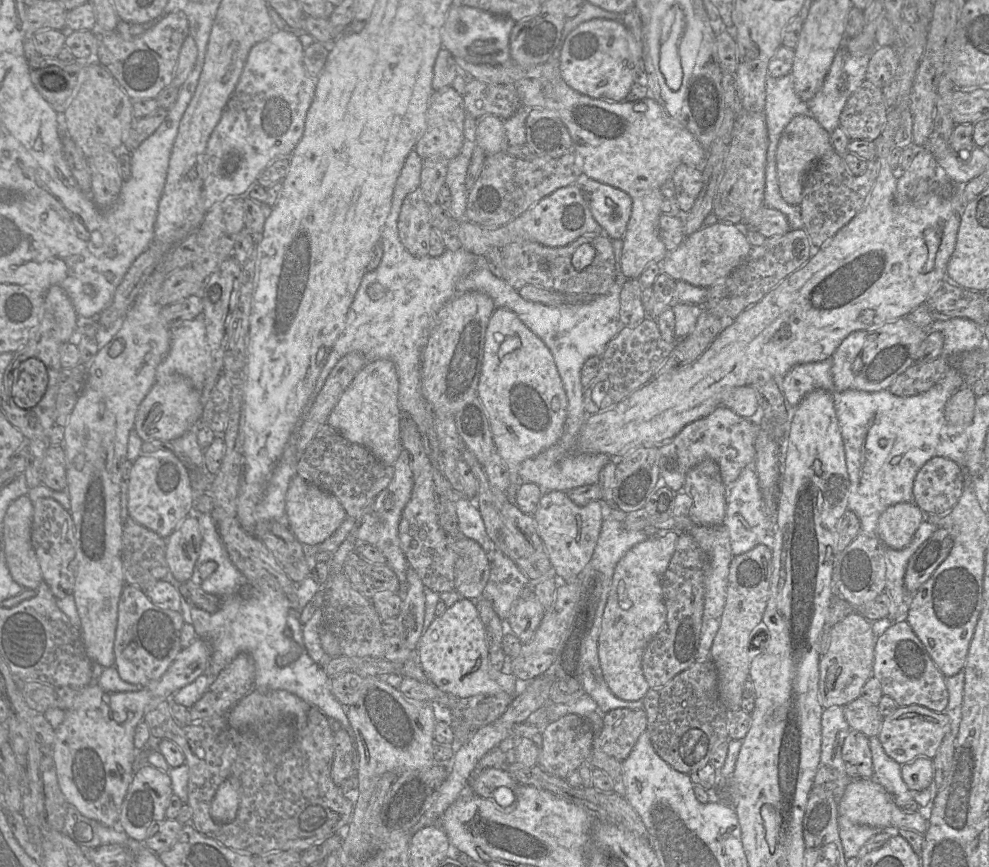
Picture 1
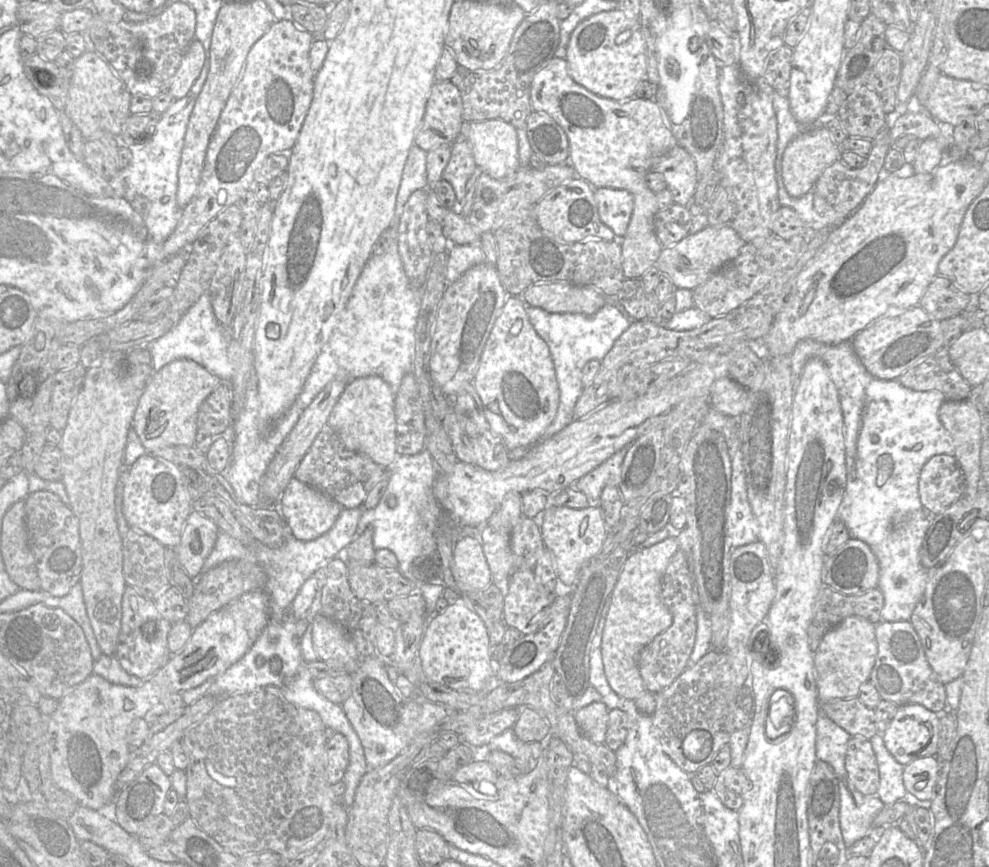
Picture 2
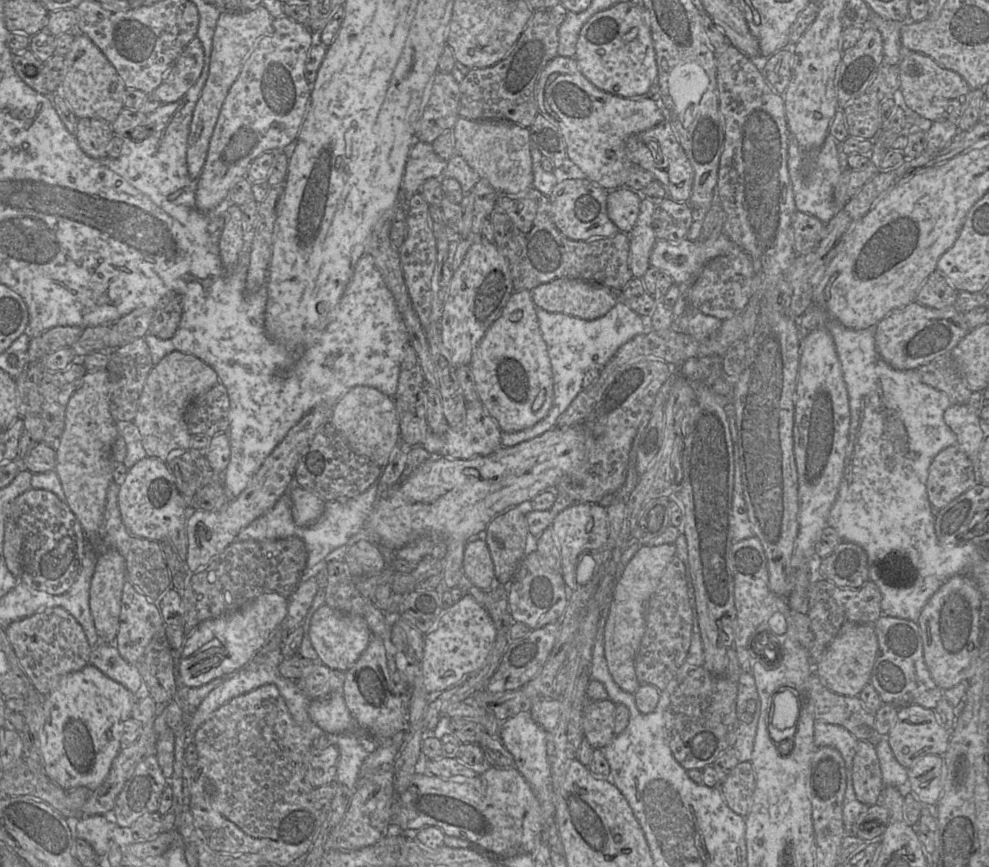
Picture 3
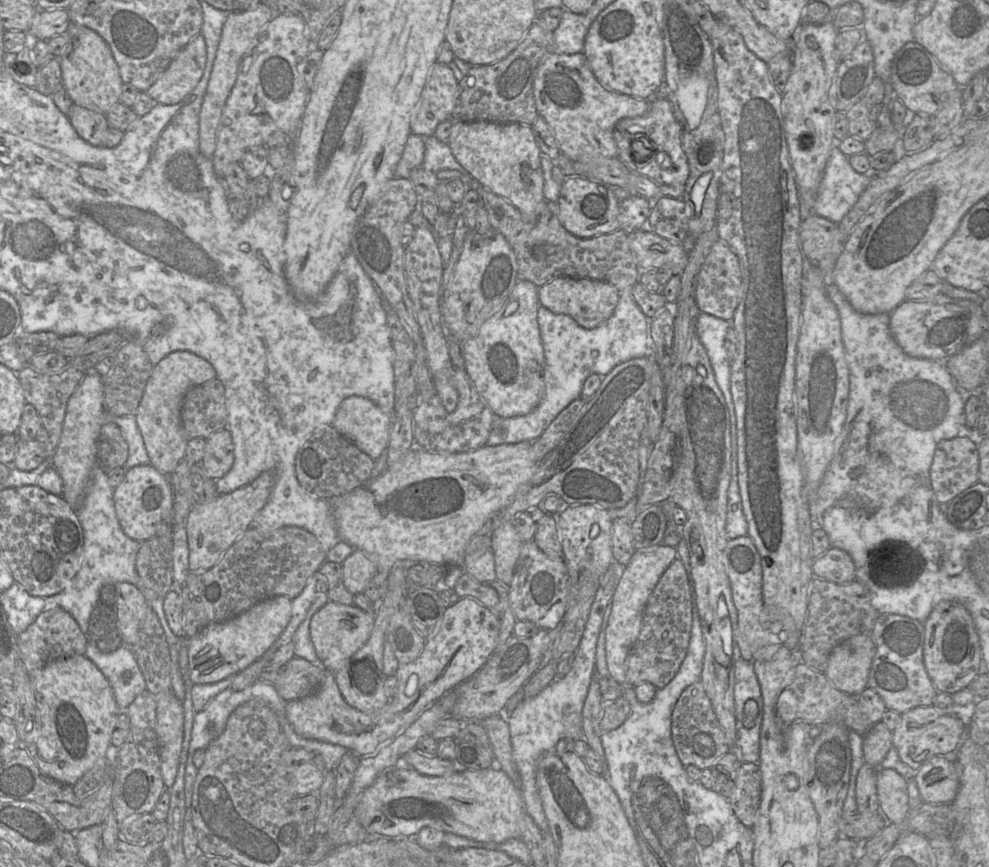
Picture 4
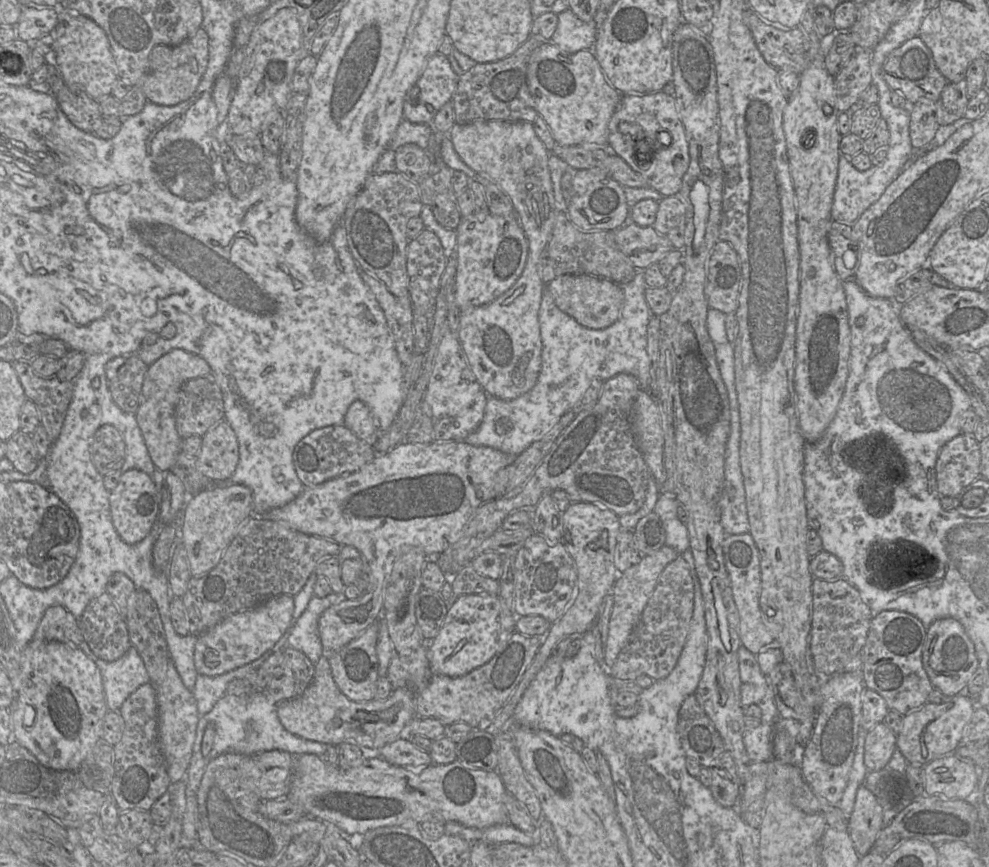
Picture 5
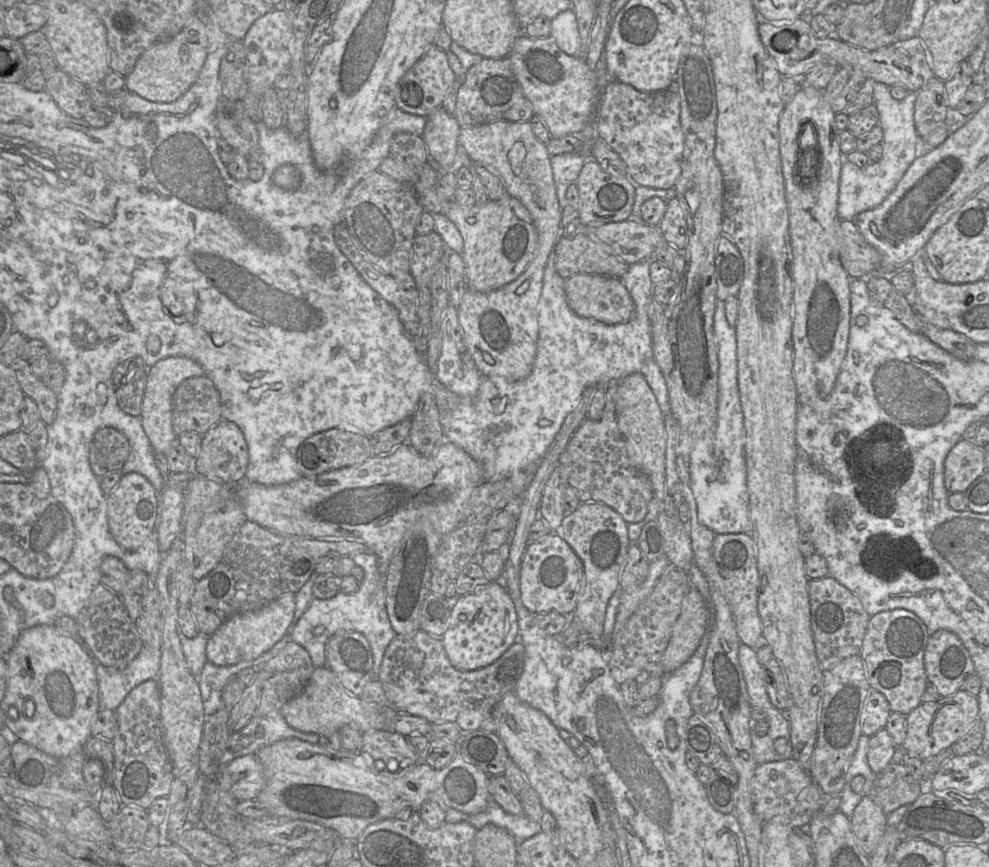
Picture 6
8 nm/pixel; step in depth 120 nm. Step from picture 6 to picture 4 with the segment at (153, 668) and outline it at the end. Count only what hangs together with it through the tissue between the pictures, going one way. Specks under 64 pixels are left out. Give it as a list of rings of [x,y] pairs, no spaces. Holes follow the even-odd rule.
[[[88,641],[84,654],[108,680],[120,711],[146,691],[146,682],[131,647],[124,643],[111,653],[104,653]]]

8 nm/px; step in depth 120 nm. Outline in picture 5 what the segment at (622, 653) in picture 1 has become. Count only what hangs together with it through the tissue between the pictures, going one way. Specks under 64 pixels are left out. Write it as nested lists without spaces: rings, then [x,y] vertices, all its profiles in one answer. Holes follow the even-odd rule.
[[[664,545],[659,550],[644,555],[641,561],[619,573],[613,586],[614,603],[609,621],[608,641],[605,646],[604,661],[608,667],[613,666],[618,654],[627,644],[630,635],[638,625],[643,610],[651,597],[660,574],[665,567],[680,555],[675,549]]]

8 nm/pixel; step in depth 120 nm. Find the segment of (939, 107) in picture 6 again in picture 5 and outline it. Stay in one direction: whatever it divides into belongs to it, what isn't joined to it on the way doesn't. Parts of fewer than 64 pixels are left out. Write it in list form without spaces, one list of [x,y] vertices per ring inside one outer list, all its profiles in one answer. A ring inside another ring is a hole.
[[[922,100],[921,102],[918,102],[913,105],[911,114],[910,114],[910,139],[911,139],[911,144],[914,148],[914,150],[918,151],[919,153],[923,153],[927,149],[932,149],[932,148],[927,148],[930,143],[933,141],[936,132],[938,131],[940,125],[938,123],[938,101],[931,101],[931,100]]]

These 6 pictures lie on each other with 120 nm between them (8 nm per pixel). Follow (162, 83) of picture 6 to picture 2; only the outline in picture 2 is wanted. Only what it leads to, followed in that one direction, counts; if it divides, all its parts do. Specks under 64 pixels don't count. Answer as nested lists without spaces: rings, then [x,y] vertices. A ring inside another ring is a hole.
[[[194,39],[185,54],[168,88],[174,100],[183,98],[201,73],[205,61],[204,48]]]

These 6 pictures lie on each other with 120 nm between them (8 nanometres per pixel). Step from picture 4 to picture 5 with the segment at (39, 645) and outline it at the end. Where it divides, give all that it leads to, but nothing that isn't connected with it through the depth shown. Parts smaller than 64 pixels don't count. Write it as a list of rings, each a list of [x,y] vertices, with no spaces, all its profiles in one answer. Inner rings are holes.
[[[63,606],[46,609],[32,640],[58,641],[79,646],[84,638],[78,620]]]

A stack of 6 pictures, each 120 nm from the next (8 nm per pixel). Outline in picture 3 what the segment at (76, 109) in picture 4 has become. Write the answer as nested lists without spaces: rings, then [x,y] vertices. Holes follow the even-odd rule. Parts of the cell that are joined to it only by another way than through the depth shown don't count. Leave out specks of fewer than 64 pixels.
[[[78,119],[75,137],[80,149],[91,159],[108,159],[108,146],[114,135],[111,124],[105,120]]]

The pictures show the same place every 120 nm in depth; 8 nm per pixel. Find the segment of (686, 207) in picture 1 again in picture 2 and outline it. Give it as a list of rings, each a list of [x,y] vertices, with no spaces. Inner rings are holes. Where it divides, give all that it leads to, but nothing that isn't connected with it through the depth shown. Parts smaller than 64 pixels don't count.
[[[677,145],[663,155],[651,171],[663,174],[674,203],[688,207],[698,184],[698,175],[694,159],[683,147]]]

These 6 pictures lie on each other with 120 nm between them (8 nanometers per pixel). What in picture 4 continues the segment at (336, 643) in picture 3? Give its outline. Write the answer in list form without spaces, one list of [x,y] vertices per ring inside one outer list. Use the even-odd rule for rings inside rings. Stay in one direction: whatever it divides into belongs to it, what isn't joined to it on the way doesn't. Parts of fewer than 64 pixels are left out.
[[[328,601],[312,617],[310,622],[310,637],[316,654],[324,669],[335,673],[340,670],[348,660],[367,641],[373,629],[375,609],[364,611],[353,605],[344,605]]]

